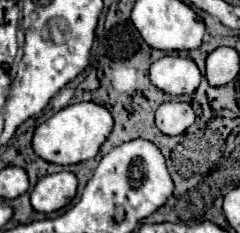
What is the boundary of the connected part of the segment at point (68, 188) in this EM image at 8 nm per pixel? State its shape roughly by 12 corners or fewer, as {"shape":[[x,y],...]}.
{"shape":[[72,172],[44,176],[30,194],[34,210],[50,214],[76,196]]}

